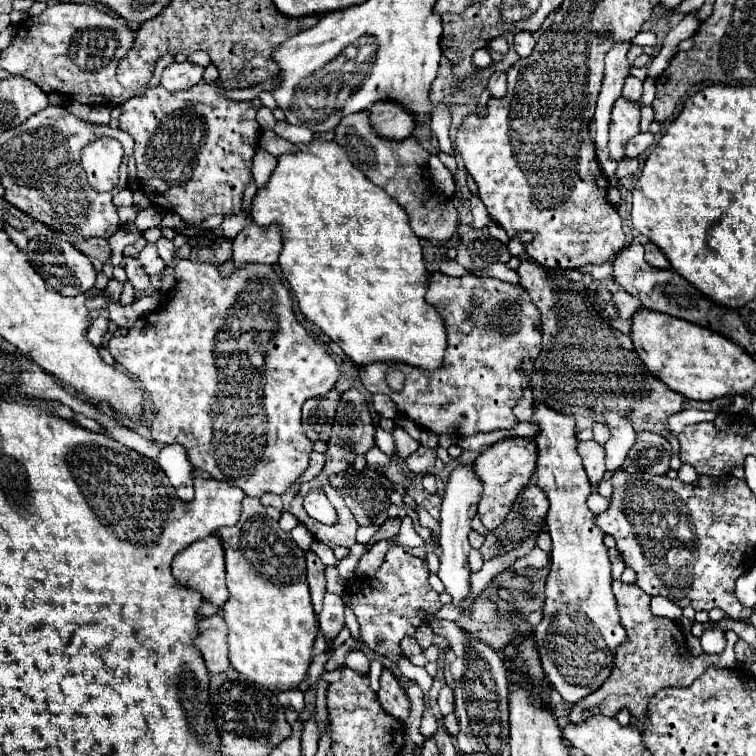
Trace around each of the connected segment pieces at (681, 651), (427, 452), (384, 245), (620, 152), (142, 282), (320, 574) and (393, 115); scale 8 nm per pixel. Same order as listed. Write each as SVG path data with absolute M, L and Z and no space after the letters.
M622 580L612 582L614 596L618 600L618 612L622 626L628 632L626 644L622 644L616 650L616 660L614 660L614 670L610 678L590 696L582 698L578 704L570 708L570 720L574 724L582 722L582 716L596 716L604 714L608 718L614 718L622 708L626 708L632 716L640 720L640 724L646 724L646 708L650 704L650 696L654 692L670 686L670 688L686 688L690 686L700 674L706 672L706 668L716 666L716 668L736 668L738 660L734 654L734 642L730 640L728 646L724 648L722 654L700 654L692 656L686 650L684 636L676 628L676 622L670 618L654 616L650 610L650 596L642 592L636 584L624 584Z
M420 446L406 458L406 464L414 474L426 474L434 466L434 462L436 462L436 452L426 446Z
M312 140L308 146L298 146L298 152L280 156L278 166L272 172L268 184L262 190L258 190L252 200L252 218L256 220L258 226L260 226L260 216L268 216L270 218L268 222L278 222L282 226L284 248L280 252L278 264L282 266L282 272L296 294L302 314L306 316L306 320L310 320L318 328L322 328L332 338L332 342L336 342L352 358L352 362L356 366L368 366L374 362L402 362L402 364L422 368L428 372L434 372L442 366L444 348L446 348L446 326L442 324L442 316L438 316L438 310L432 304L428 304L424 298L428 292L428 270L426 270L426 264L422 258L420 238L414 236L408 216L406 216L406 210L396 200L386 196L386 192L382 188L378 188L376 184L366 180L366 176L358 168L352 166L352 162L348 160L346 152L340 146L336 146L334 142Z
M646 78L644 80L644 92L640 100L628 100L620 96L614 102L612 108L612 120L610 120L610 158L612 160L622 160L624 158L624 144L638 134L638 122L640 122L640 108L650 106L654 100L654 80Z
M124 256L124 264L126 264L128 280L132 282L132 286L136 290L146 290L150 286L150 278L148 278L146 270L138 264L138 260L134 256Z
M306 552L306 564L308 564L308 584L310 584L312 604L314 604L314 612L318 614L322 608L324 592L326 592L326 576L324 576L326 566L314 552Z
M380 100L370 106L370 118L380 136L404 140L416 126L416 116L396 100Z

